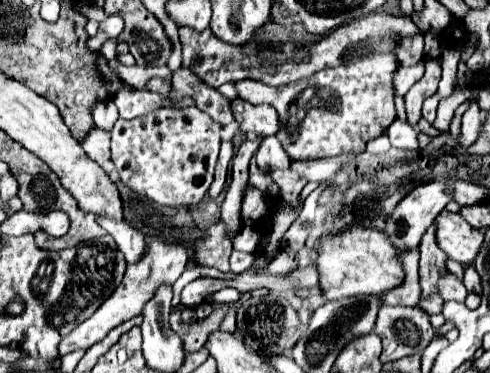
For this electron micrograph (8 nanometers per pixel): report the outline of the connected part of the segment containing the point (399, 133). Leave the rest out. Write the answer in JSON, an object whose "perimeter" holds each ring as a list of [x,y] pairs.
{"perimeter":[[[396,119],[389,126],[387,135],[394,148],[405,151],[419,150],[417,133],[407,121]]]}

